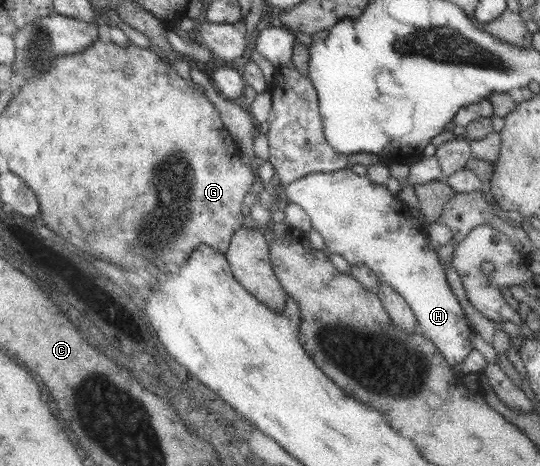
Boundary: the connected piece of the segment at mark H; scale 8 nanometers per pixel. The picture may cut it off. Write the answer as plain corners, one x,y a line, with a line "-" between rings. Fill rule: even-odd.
348,166
332,173
309,173
281,188
284,202
295,203
306,212
312,229
321,235
330,253
341,255
349,265
365,265
375,273
380,282
391,285
413,311
418,331
432,341
436,351
442,354
448,365
462,363
472,349
468,340
472,329
448,285
444,267
438,262
424,225
410,215
408,205
400,197
392,195
384,184
374,183
365,175
353,173

